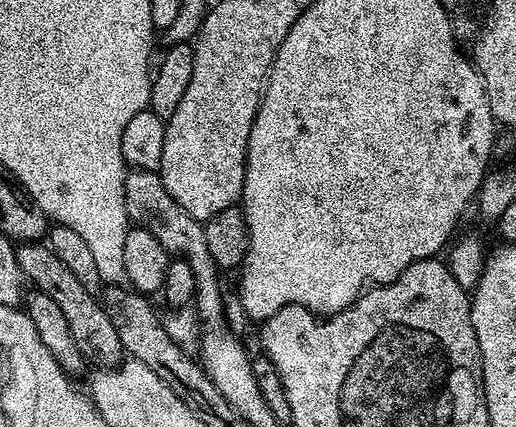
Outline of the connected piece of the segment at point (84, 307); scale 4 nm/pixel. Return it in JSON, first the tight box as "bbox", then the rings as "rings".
{"bbox":[16,242,123,368],"rings":[[[21,242],[16,245],[16,249],[22,277],[27,278],[32,287],[43,290],[43,294],[49,295],[59,305],[59,311],[67,317],[71,338],[75,338],[75,346],[79,346],[81,355],[85,357],[86,361],[97,368],[111,368],[120,364],[123,359],[123,349],[119,342],[119,334],[115,331],[115,326],[111,326],[111,318],[105,312],[104,303],[94,293],[89,292],[87,286],[83,286],[83,282],[79,282],[79,278],[75,278],[75,274],[71,274],[71,270],[67,270],[67,266],[63,266],[63,262],[59,262],[59,258],[53,253],[53,249],[49,247],[48,243]]]}

